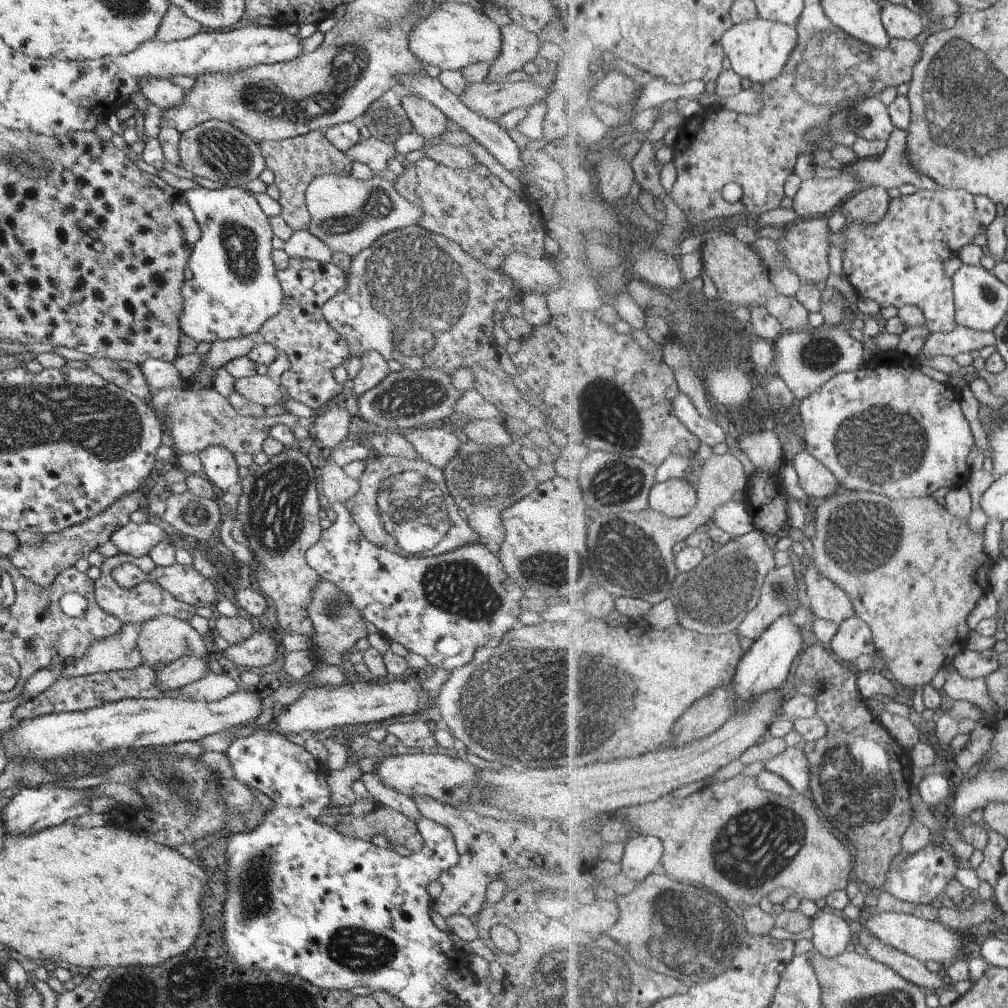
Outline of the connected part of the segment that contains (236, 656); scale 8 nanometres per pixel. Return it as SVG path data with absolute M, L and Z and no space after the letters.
M258 630L238 645L229 645L223 656L235 666L266 669L277 658L277 643L265 630Z

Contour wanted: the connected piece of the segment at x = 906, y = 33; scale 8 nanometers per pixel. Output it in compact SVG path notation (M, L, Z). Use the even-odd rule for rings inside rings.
M888 2L882 8L882 23L891 39L913 41L926 22L908 6Z

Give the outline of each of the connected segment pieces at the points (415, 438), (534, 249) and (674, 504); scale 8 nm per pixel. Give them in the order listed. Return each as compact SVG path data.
M445 425L415 427L403 433L421 460L443 469L461 446L459 439Z
M423 157L410 163L404 161L402 167L403 172L391 184L399 196L422 210L417 226L453 241L463 252L494 271L501 271L502 261L509 253L544 256L543 239L553 232L546 225L545 215L537 216L484 165L452 169Z
M687 478L655 483L650 492L650 506L671 518L687 516L697 504L696 484Z

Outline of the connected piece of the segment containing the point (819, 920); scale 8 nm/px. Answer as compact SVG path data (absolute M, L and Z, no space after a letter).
M831 910L817 911L812 921L812 944L814 950L829 958L835 958L855 942L857 926L849 924L837 912Z

